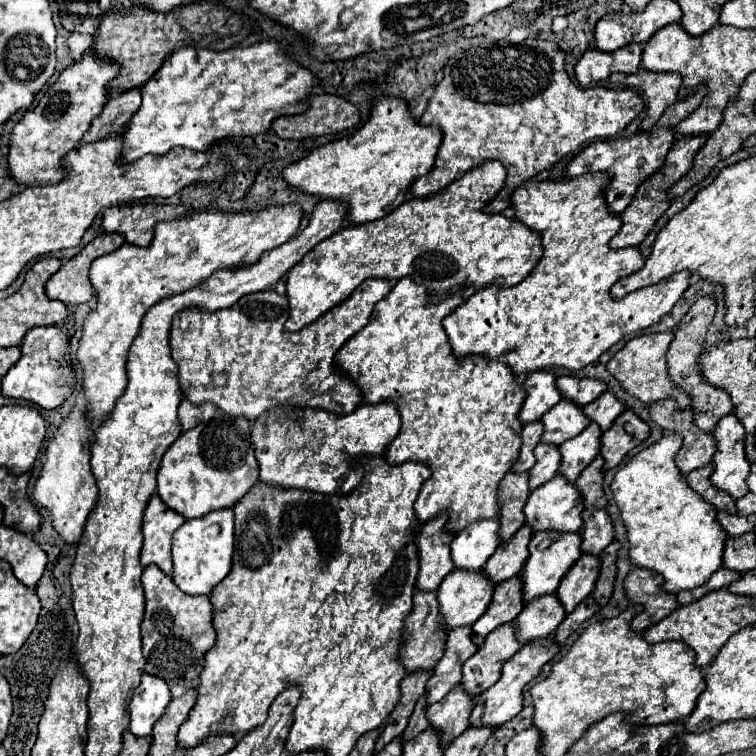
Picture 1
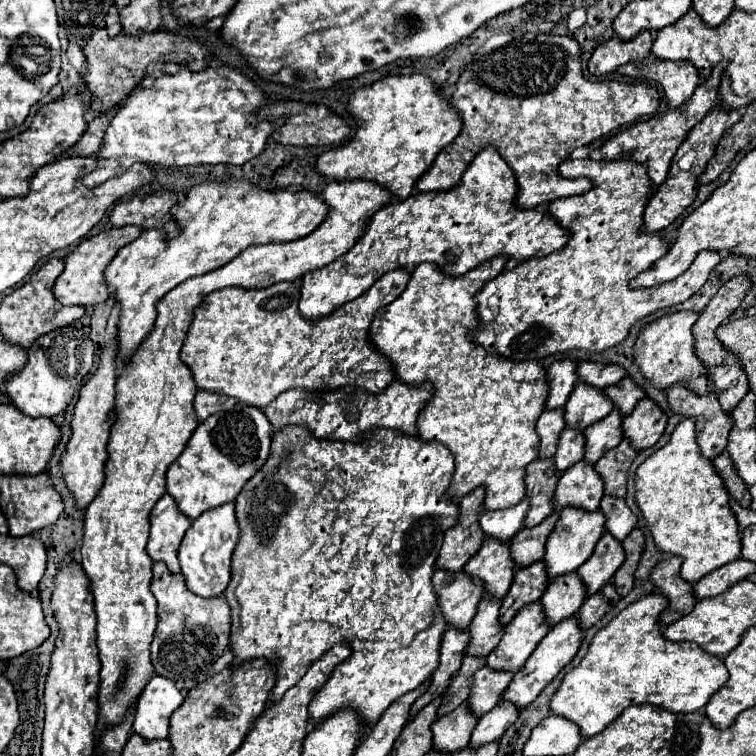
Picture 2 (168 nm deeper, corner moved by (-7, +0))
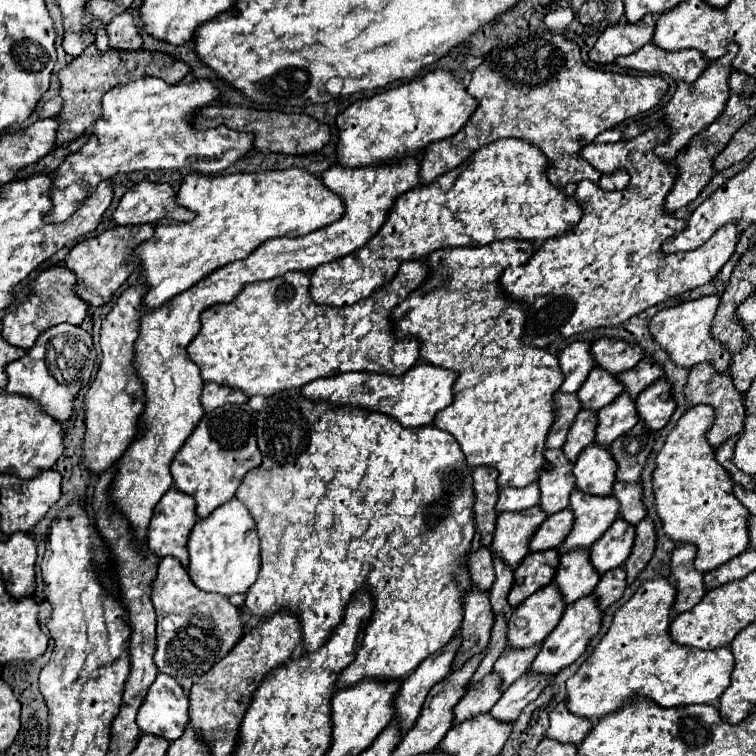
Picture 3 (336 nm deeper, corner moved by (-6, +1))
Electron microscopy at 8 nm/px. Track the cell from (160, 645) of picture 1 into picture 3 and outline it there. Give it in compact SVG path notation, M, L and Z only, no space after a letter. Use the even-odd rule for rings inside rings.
M161 558L161 564L157 568L157 576L153 580L153 592L151 600L157 612L157 650L155 650L155 666L159 672L165 672L173 678L185 678L185 676L203 676L213 664L217 664L241 638L243 626L239 622L239 610L229 602L223 594L209 594L199 590L187 570L179 564L175 558Z

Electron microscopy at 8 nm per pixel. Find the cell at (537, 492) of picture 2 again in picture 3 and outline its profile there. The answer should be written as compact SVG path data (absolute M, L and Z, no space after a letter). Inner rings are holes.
M545 450L545 466L539 470L541 500L539 508L549 516L561 512L569 504L569 494L575 488L575 478L571 472L573 464L565 458L561 450Z

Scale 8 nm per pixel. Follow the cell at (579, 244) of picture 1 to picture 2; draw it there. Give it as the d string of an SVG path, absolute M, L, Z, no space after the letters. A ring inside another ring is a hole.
M564 159L558 171L562 177L590 177L590 181L594 183L594 189L590 189L588 193L556 199L548 207L548 213L572 231L570 241L560 251L550 253L548 257L524 261L510 271L502 271L476 295L480 327L470 335L470 339L480 343L486 351L492 353L496 349L500 355L514 361L538 361L542 357L568 349L586 349L592 353L610 349L624 341L630 327L642 317L658 309L678 305L694 295L706 283L710 271L720 263L720 253L704 251L696 255L696 261L680 277L656 287L630 289L630 279L640 271L646 271L656 259L660 259L660 255L652 253L664 253L664 249L670 247L670 243L666 243L660 233L642 231L644 207L654 195L644 165L632 159Z

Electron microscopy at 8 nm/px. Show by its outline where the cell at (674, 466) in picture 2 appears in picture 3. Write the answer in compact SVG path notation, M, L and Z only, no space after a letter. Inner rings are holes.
M693 406L689 408L675 428L669 432L663 448L657 454L657 468L653 470L653 496L655 496L655 510L663 522L663 532L677 544L695 544L697 558L695 570L711 572L717 566L729 562L731 558L743 554L749 548L747 538L747 516L749 512L735 500L733 496L733 480L729 478L727 470L717 464L713 456L713 448L705 440L705 432L713 424L713 408L711 406Z

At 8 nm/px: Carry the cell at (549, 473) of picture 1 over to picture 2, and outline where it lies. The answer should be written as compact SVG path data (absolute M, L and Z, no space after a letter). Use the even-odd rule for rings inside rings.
M566 427L560 435L558 441L558 451L554 455L556 467L560 471L566 471L568 467L572 467L574 463L584 459L584 445L586 445L586 437L582 429L570 429Z

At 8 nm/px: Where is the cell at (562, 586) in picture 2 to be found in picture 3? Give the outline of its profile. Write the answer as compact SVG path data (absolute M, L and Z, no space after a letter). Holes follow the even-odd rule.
M587 550L579 552L567 552L559 560L559 568L555 574L555 584L563 596L565 604L573 604L579 598L585 598L593 594L597 582L601 576L597 576Z

